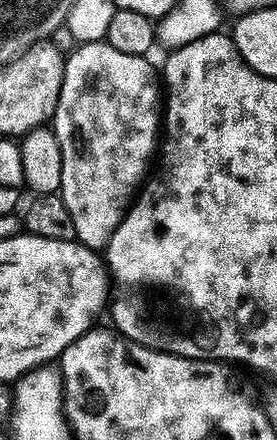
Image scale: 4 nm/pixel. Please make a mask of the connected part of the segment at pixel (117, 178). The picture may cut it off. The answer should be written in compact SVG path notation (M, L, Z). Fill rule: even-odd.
M104 42L82 43L74 48L65 61L63 86L51 121L61 151L59 195L67 202L67 210L71 210L77 240L88 248L101 250L129 211L155 156L159 144L159 76L153 73L146 57L123 54Z

